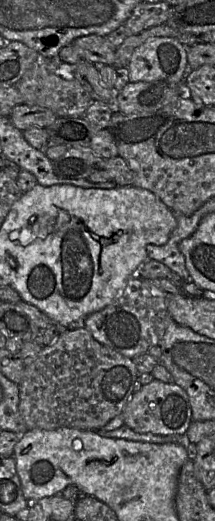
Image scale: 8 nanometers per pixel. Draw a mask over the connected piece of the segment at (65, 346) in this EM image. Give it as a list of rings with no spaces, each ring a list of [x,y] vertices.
[[[84,325],[73,326],[63,330],[53,344],[43,347],[36,359],[26,364],[22,381],[18,385],[19,412],[28,430],[53,430],[62,427],[100,430],[123,412],[134,394],[137,378],[138,372],[131,358],[95,340]]]

